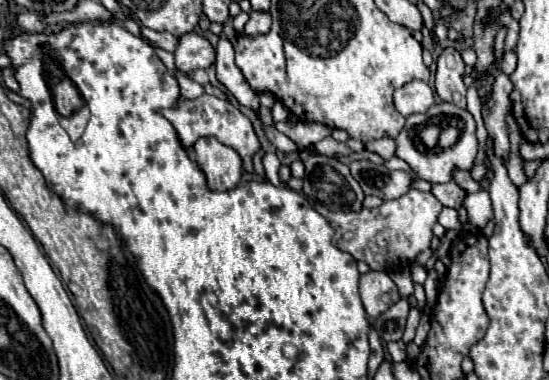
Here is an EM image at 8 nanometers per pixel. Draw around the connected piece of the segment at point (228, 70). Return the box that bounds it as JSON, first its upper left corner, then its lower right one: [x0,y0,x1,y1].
[217,38,259,110]

